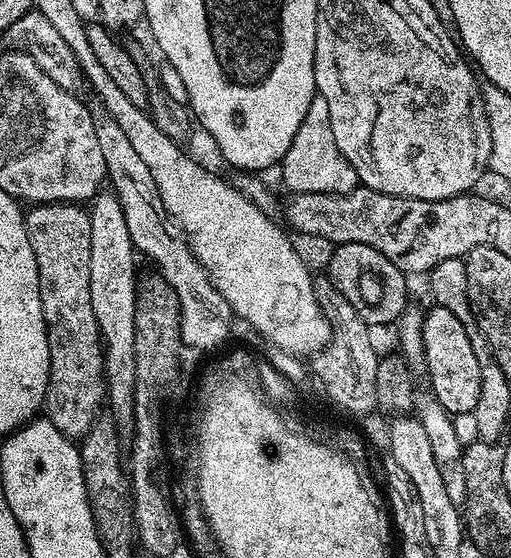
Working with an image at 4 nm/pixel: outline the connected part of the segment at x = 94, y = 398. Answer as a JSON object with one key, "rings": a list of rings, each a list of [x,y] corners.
{"rings":[[[44,203],[31,206],[29,210],[25,212],[24,218],[32,253],[36,253],[36,269],[40,277],[40,301],[48,333],[48,357],[50,358],[44,415],[52,425],[56,425],[56,429],[60,429],[60,433],[78,441],[90,432],[90,426],[93,423],[98,422],[100,418],[98,410],[104,407],[104,400],[107,398],[104,344],[102,334],[98,332],[96,313],[92,313],[90,213],[89,210],[73,203]]]}

